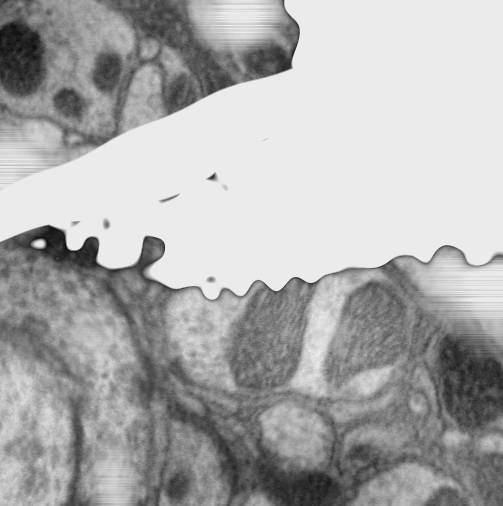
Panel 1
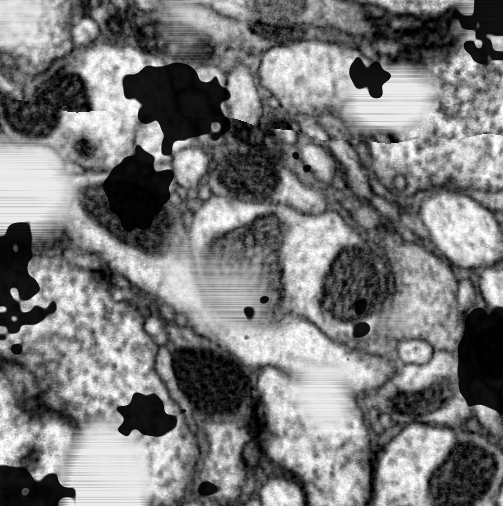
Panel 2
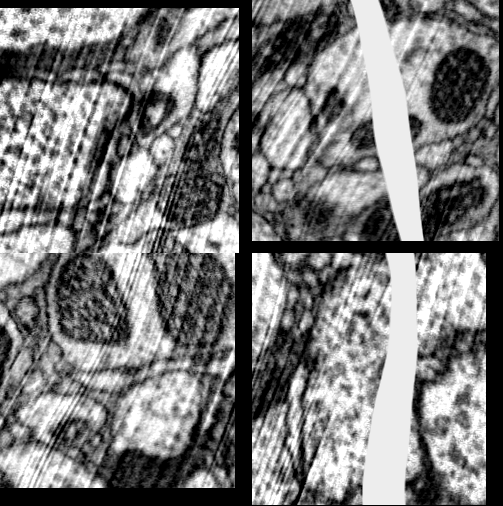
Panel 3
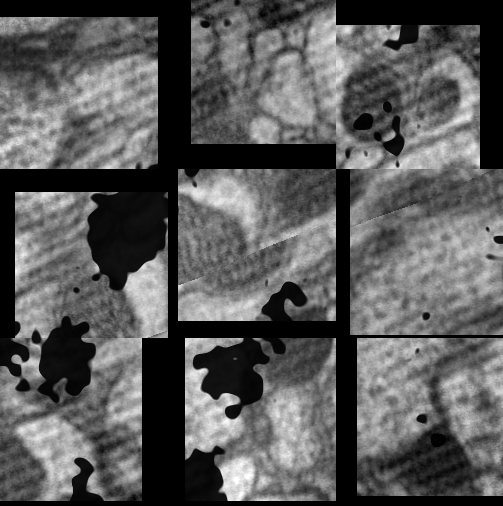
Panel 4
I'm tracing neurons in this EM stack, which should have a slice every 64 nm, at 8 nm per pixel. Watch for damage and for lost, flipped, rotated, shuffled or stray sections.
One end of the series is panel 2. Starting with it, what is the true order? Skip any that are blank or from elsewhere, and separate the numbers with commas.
2, 4, 3, 1

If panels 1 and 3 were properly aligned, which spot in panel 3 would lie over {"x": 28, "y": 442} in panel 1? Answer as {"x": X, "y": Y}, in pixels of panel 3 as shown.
{"x": 466, "y": 411}

